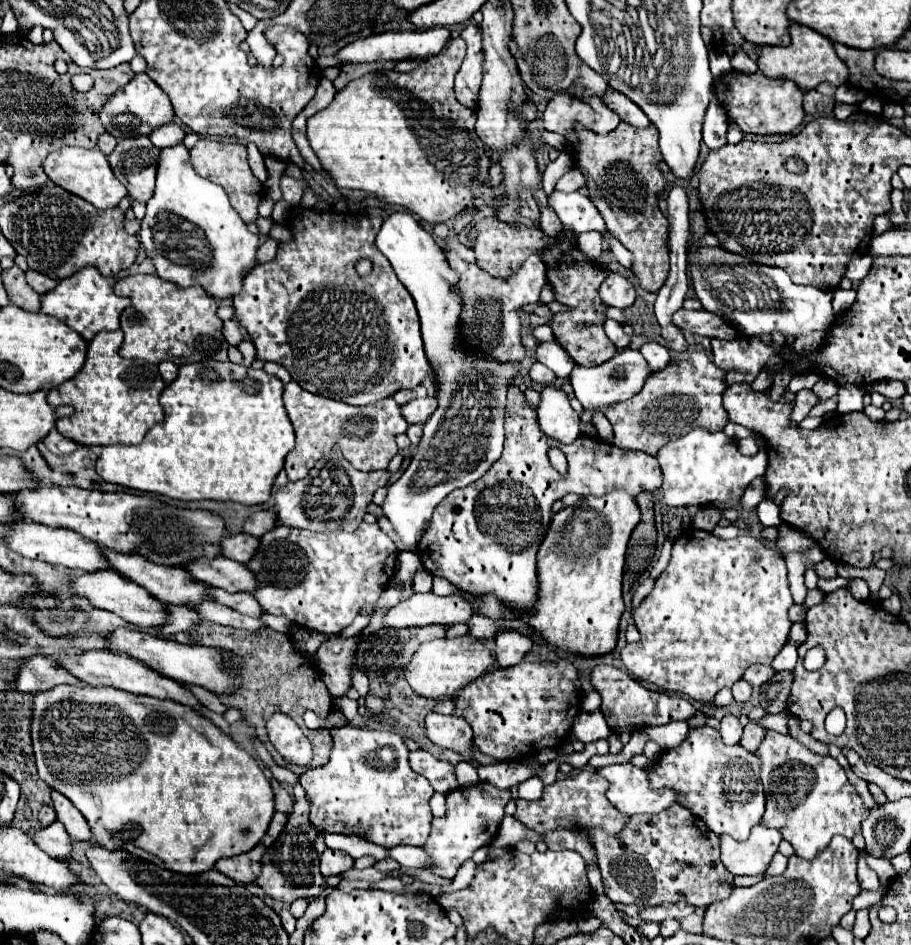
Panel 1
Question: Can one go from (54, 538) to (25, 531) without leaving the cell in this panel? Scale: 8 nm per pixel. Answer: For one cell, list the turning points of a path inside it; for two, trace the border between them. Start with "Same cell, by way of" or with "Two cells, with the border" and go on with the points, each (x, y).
Same cell, by way of (39, 537)

